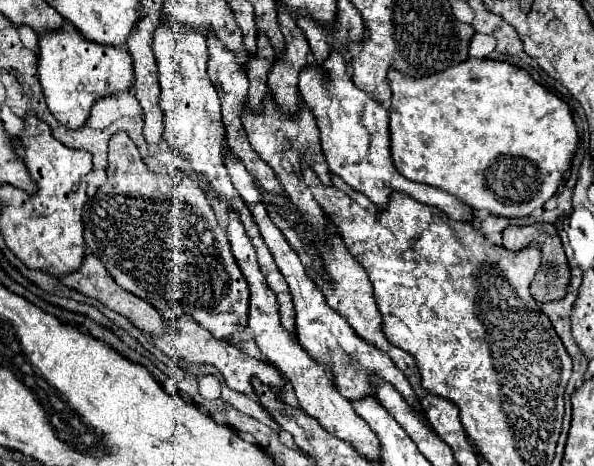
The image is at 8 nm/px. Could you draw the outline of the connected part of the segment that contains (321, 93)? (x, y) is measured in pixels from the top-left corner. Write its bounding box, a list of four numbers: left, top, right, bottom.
[299,50,473,222]

